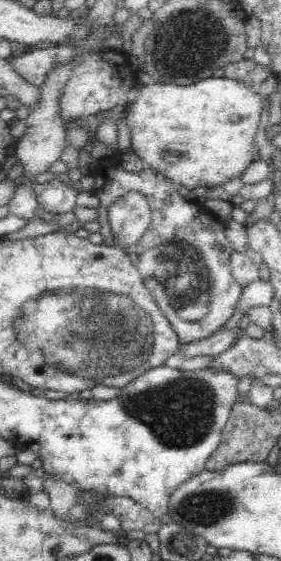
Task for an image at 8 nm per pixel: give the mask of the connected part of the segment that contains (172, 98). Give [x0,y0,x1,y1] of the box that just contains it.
[126,77,262,190]

